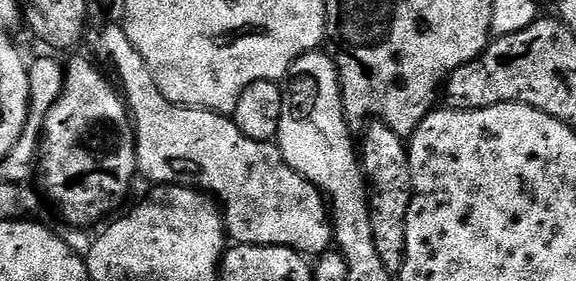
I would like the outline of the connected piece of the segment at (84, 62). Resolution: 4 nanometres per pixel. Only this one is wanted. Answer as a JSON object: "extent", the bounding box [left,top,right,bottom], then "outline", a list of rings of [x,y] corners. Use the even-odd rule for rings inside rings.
{"extent":[38,57,138,230],"outline":[[[76,57],[72,62],[67,62],[64,70],[64,93],[42,117],[44,137],[42,133],[42,140],[38,145],[39,188],[47,200],[49,197],[54,204],[60,205],[59,216],[65,222],[85,230],[90,225],[98,224],[103,217],[111,218],[117,212],[115,209],[127,199],[128,192],[132,189],[132,180],[138,177],[136,130],[132,114],[128,111],[124,94],[109,74],[108,77],[88,57]]]}

